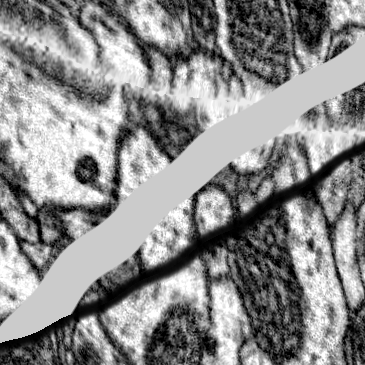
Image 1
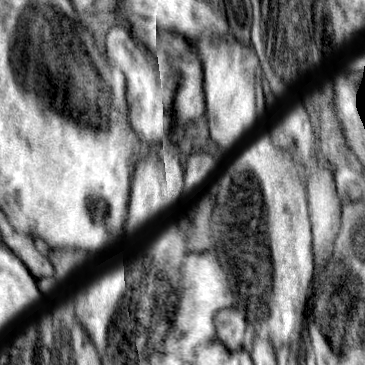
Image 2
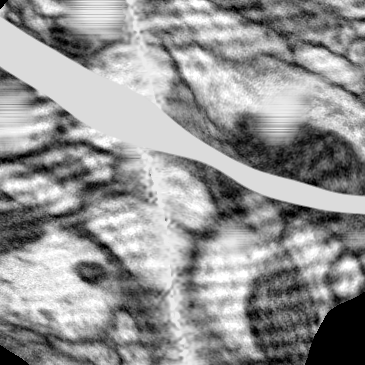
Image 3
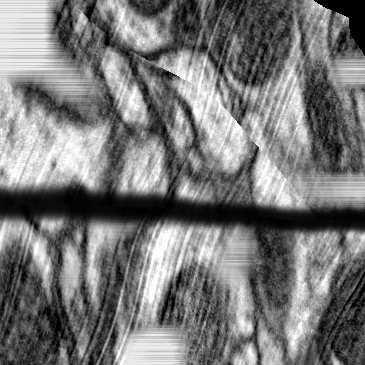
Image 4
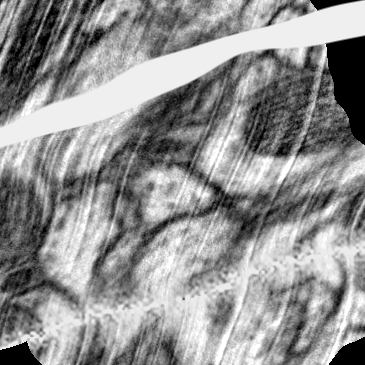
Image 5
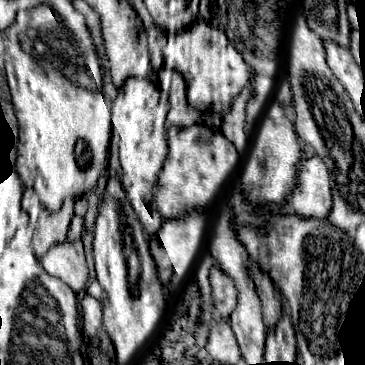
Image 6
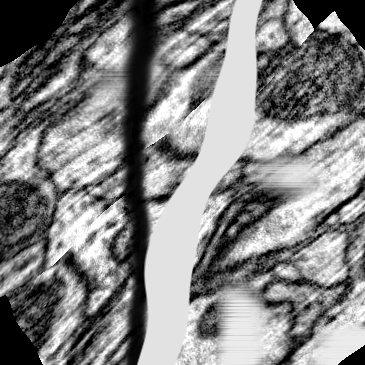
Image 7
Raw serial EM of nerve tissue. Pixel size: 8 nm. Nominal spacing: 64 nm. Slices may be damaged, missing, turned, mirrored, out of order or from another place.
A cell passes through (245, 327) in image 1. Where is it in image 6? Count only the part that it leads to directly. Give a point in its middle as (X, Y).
(225, 293)

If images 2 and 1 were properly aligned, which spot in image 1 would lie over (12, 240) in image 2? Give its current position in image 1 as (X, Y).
(1, 202)

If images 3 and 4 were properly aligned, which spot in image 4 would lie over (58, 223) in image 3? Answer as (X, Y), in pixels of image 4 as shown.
(118, 131)

